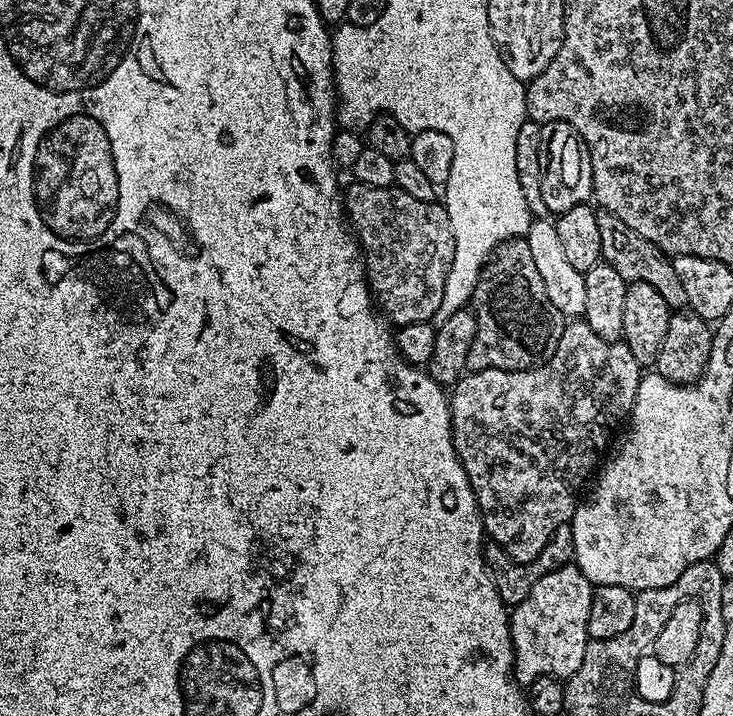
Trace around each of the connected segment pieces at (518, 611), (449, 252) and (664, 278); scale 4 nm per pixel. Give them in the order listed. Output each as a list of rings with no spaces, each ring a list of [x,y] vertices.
[[[575,563],[567,564],[546,574],[546,578],[538,578],[528,597],[511,609],[512,671],[517,685],[533,684],[543,676],[567,678],[582,666],[589,642],[588,619],[593,587]]]
[[[353,183],[351,187],[342,196],[344,211],[364,257],[368,287],[379,311],[396,326],[431,321],[438,305],[442,303],[442,290],[446,290],[446,274],[450,274],[450,262],[454,262],[456,249],[454,230],[450,226],[450,218],[443,203],[418,202],[418,198],[395,186],[371,188],[365,184]]]
[[[599,209],[596,217],[598,218],[598,234],[602,237],[601,261],[614,266],[614,270],[618,270],[618,274],[622,274],[622,278],[629,284],[646,282],[646,286],[654,286],[654,290],[658,290],[658,294],[666,298],[666,302],[673,310],[683,309],[686,304],[684,298],[686,289],[682,286],[682,278],[678,278],[674,270],[672,257],[667,256],[658,246],[654,246],[650,238],[642,238],[642,234],[630,230],[626,222],[610,214],[609,211]]]

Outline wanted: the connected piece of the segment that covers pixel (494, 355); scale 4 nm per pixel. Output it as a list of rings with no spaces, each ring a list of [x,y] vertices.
[[[524,238],[508,240],[493,252],[492,259],[484,265],[484,272],[472,295],[470,310],[476,315],[476,333],[468,351],[468,372],[481,372],[491,368],[521,372],[524,368],[535,368],[538,364],[544,364],[554,354],[554,350],[558,350],[558,338],[562,338],[566,323],[558,306],[550,302],[550,294],[546,294],[542,274],[538,274],[534,267],[530,246]]]

